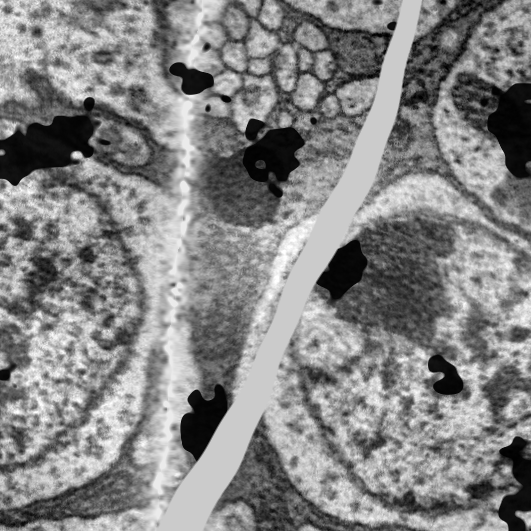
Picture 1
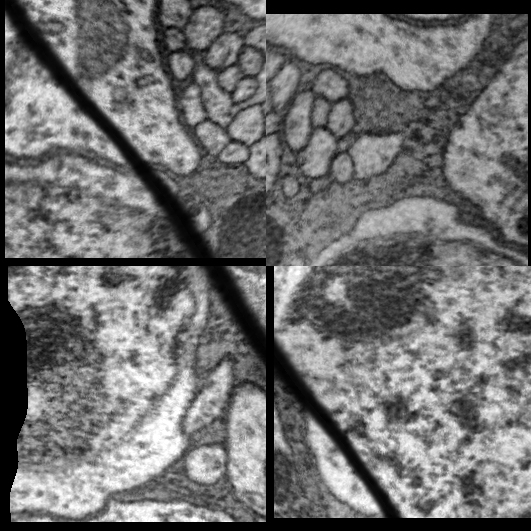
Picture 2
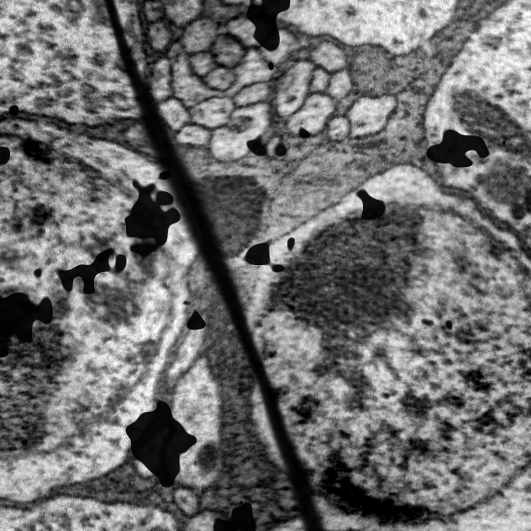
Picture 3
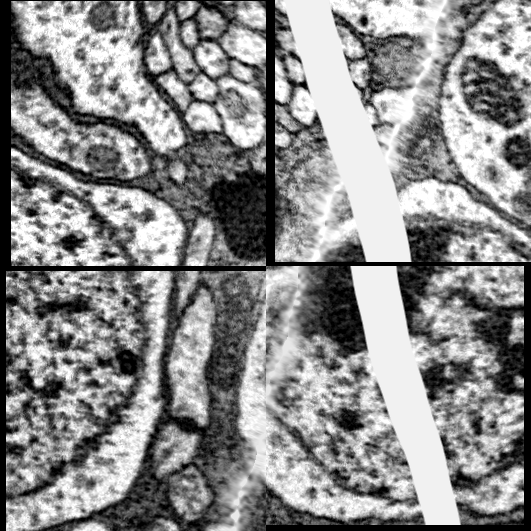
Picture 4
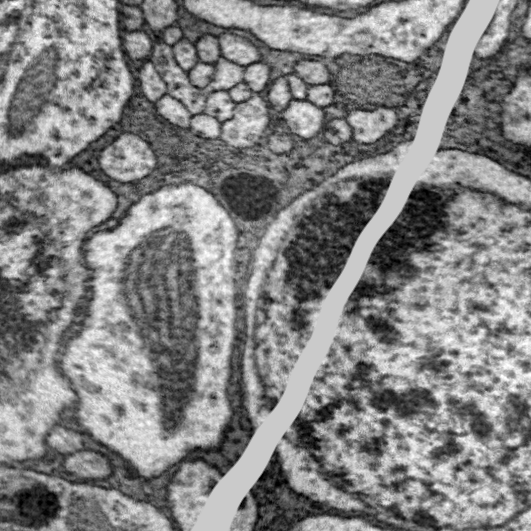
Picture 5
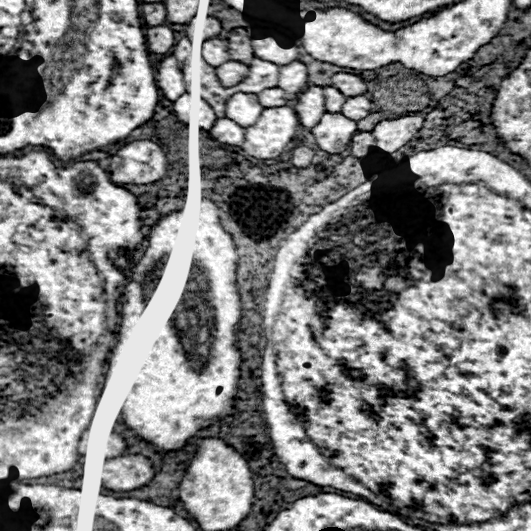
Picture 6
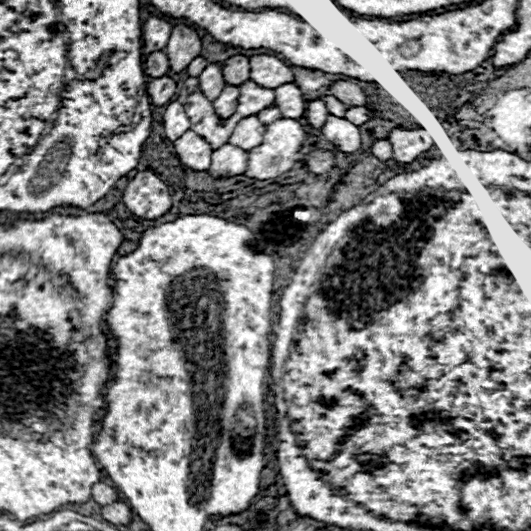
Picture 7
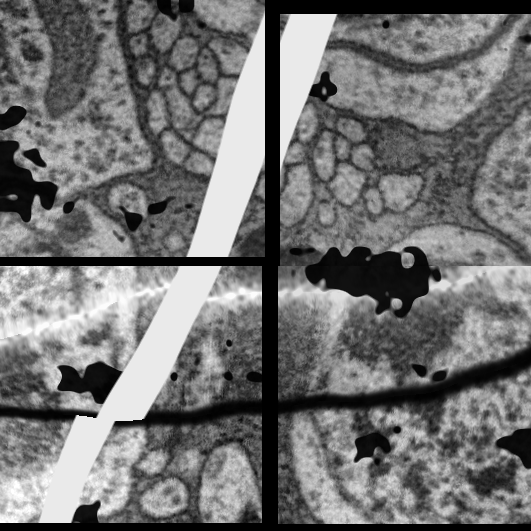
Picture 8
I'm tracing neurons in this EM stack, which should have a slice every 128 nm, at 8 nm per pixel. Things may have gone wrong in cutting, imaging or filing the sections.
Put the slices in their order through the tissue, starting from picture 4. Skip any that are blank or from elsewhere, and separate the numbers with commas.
4, 1, 3, 2, 8, 6, 5, 7

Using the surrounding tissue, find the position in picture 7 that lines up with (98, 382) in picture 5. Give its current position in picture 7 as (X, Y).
(146, 439)

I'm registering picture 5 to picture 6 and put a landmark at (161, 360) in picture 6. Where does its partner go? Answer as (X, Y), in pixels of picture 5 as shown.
(125, 353)

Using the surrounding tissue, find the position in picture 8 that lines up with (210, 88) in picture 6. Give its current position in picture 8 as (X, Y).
(182, 121)

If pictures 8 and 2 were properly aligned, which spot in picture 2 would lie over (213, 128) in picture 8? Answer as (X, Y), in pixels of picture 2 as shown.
(249, 120)

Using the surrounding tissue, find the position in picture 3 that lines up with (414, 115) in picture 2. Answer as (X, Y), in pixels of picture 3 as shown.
(407, 83)

